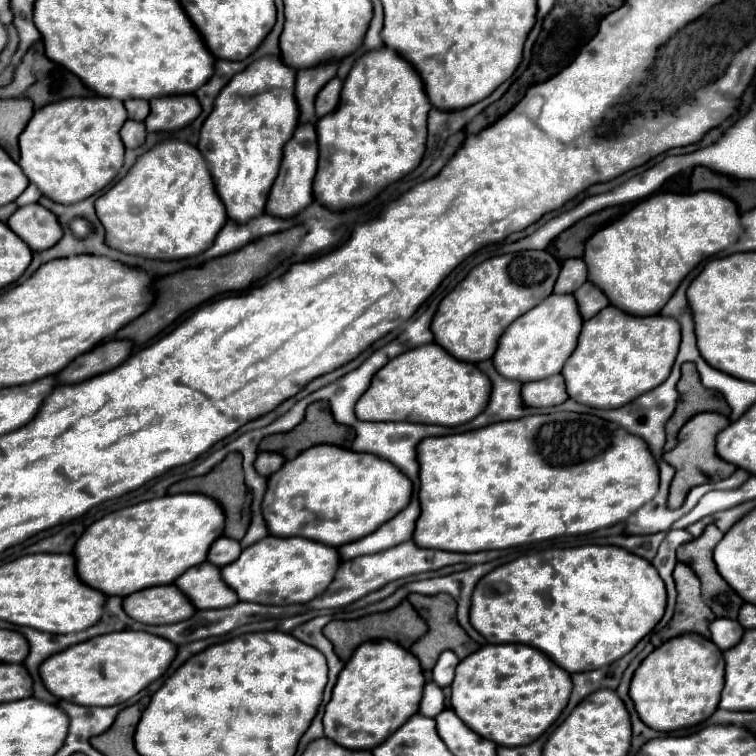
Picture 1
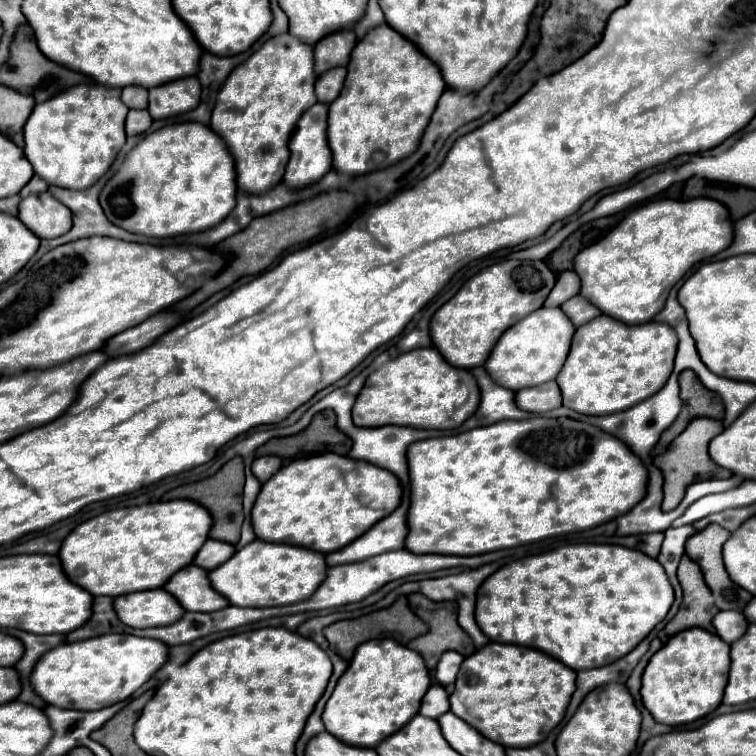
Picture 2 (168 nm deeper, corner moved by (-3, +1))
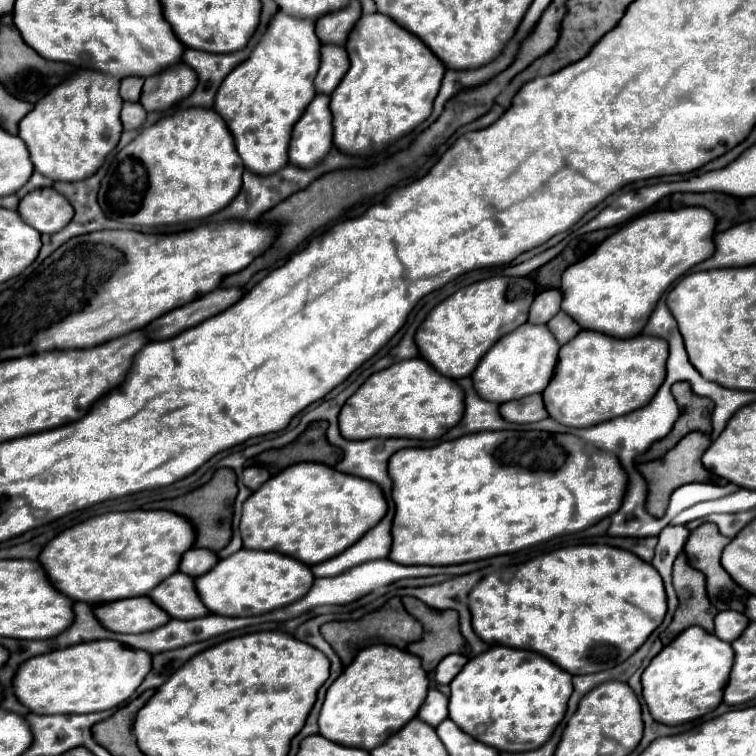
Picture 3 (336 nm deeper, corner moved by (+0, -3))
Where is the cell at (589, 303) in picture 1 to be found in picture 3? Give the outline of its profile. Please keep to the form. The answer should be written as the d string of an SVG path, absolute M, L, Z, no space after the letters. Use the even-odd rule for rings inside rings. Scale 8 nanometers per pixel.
M559 311L559 313L547 323L547 327L549 327L549 331L553 333L553 337L557 339L559 345L567 343L569 339L573 339L573 337L581 331L581 327L579 327L567 313L563 313L563 311Z

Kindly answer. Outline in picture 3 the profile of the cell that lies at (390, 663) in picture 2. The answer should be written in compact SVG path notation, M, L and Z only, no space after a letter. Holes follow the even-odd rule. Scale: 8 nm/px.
M369 645L327 689L319 715L319 733L333 743L371 751L417 715L427 687L429 679L419 657L393 645Z

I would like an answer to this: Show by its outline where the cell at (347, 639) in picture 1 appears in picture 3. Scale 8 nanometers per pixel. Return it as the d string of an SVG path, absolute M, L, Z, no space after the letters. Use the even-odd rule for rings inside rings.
M399 597L389 599L381 609L357 619L357 621L331 621L325 623L321 627L321 635L327 639L327 643L333 647L333 651L341 657L343 665L347 667L353 657L357 655L359 649L365 647L365 643L387 643L387 645L395 645L399 649L405 649L407 643L411 641L419 641L421 639L421 623L417 619L413 619L401 605Z

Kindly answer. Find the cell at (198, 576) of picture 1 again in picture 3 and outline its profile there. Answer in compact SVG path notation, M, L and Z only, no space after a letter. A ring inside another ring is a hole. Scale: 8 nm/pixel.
M183 573L167 577L163 583L159 583L159 587L155 587L155 591L149 591L147 597L151 597L153 603L159 603L159 607L163 607L163 611L175 619L197 619L199 615L209 613L197 597L193 579Z

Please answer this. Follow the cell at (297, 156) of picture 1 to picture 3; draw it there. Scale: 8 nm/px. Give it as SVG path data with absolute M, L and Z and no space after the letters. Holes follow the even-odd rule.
M315 95L303 117L295 123L289 161L299 167L313 167L325 159L333 147L333 127L329 111L329 95Z

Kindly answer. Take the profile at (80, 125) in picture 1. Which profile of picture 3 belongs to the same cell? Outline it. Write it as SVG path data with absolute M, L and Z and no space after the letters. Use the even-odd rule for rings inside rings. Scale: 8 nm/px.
M75 69L63 83L41 97L21 119L19 137L27 143L35 169L53 181L81 181L91 177L115 149L121 137L119 77L93 69Z

